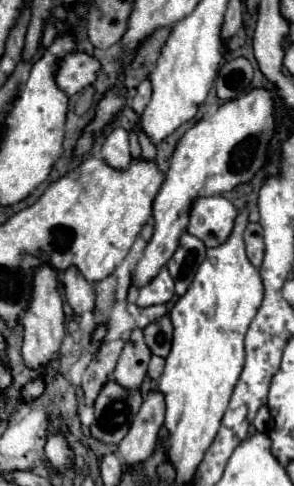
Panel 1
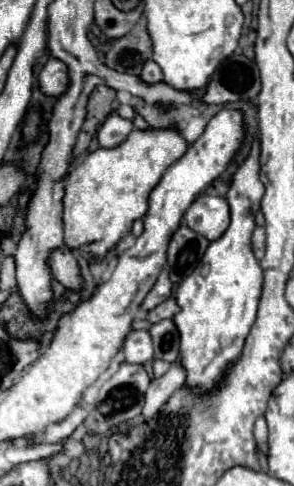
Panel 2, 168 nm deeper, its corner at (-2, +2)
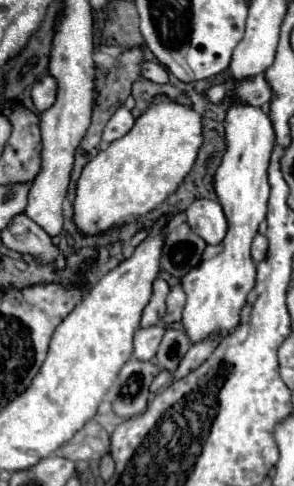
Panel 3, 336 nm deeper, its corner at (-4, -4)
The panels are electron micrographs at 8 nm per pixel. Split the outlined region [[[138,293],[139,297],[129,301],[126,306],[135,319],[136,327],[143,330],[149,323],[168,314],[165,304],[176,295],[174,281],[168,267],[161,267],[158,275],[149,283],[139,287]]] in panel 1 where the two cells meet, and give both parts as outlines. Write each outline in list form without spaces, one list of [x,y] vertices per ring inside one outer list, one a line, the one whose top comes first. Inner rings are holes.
[[[161,267],[158,275],[153,277],[149,283],[139,287],[138,296],[134,299],[139,307],[151,307],[158,304],[167,304],[176,294],[174,281],[169,274],[168,267]]]
[[[132,300],[129,301],[126,306],[128,312],[131,313],[130,315],[135,319],[136,327],[140,327],[142,330],[147,327],[149,323],[153,323],[153,321],[157,321],[160,317],[164,317],[168,314],[168,309],[165,307],[165,304],[158,304],[144,308],[137,306],[136,302]]]

